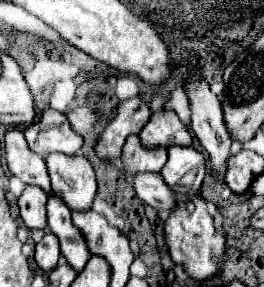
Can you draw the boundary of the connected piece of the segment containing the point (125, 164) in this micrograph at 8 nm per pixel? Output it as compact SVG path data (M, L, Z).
M132 135L122 149L120 163L120 171L126 175L126 181L132 181L138 173L160 173L166 163L166 149L152 149L152 153L148 153L148 149L140 149L138 135Z

